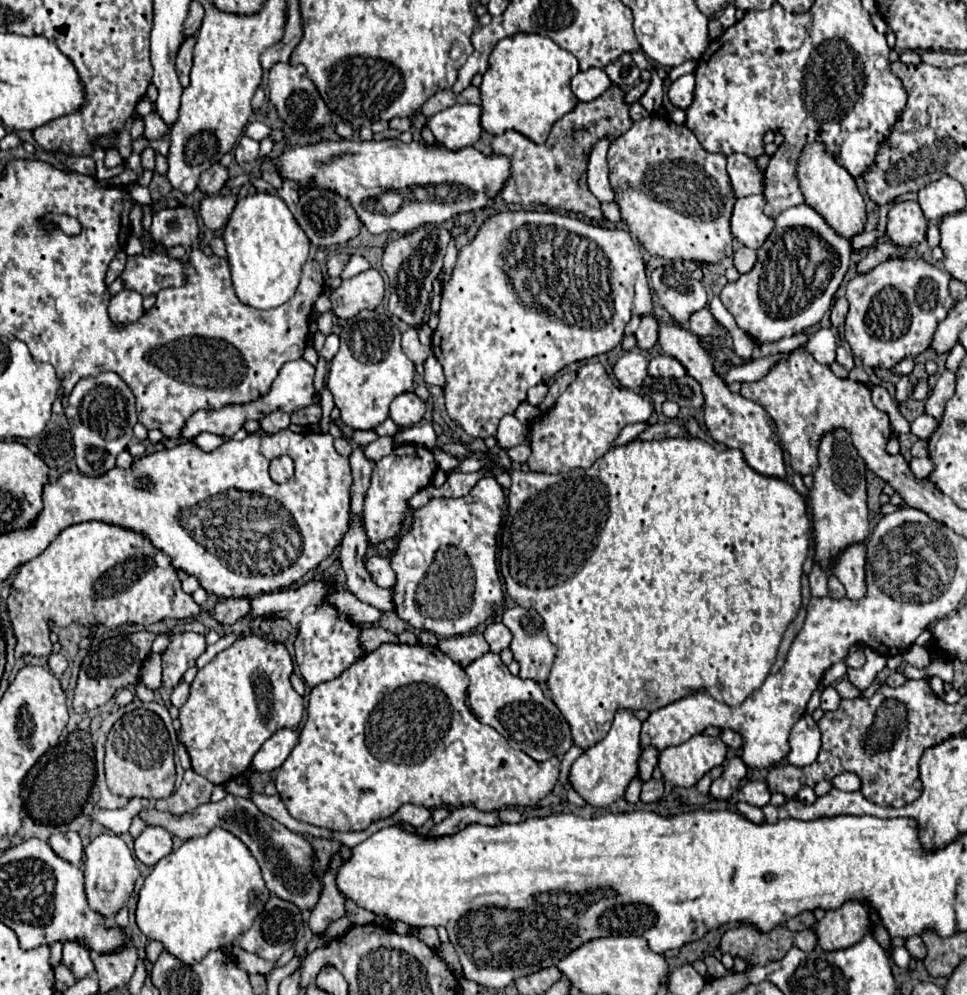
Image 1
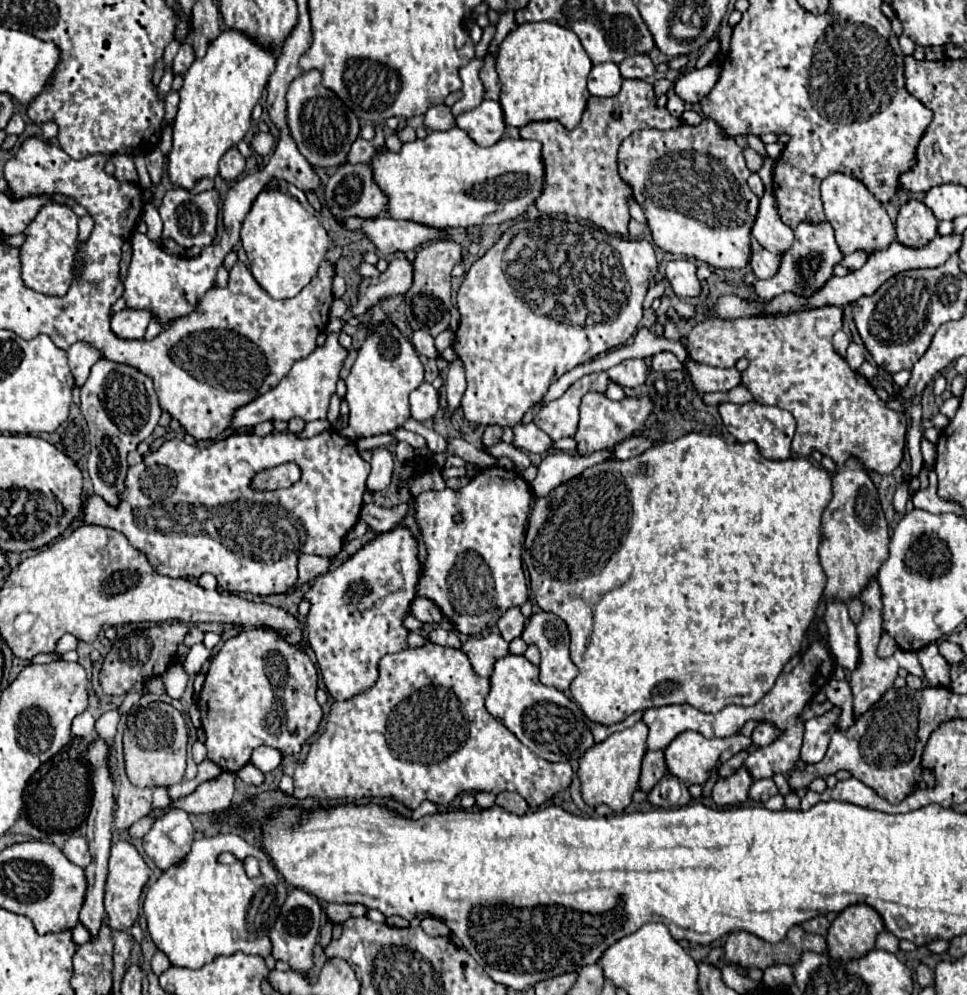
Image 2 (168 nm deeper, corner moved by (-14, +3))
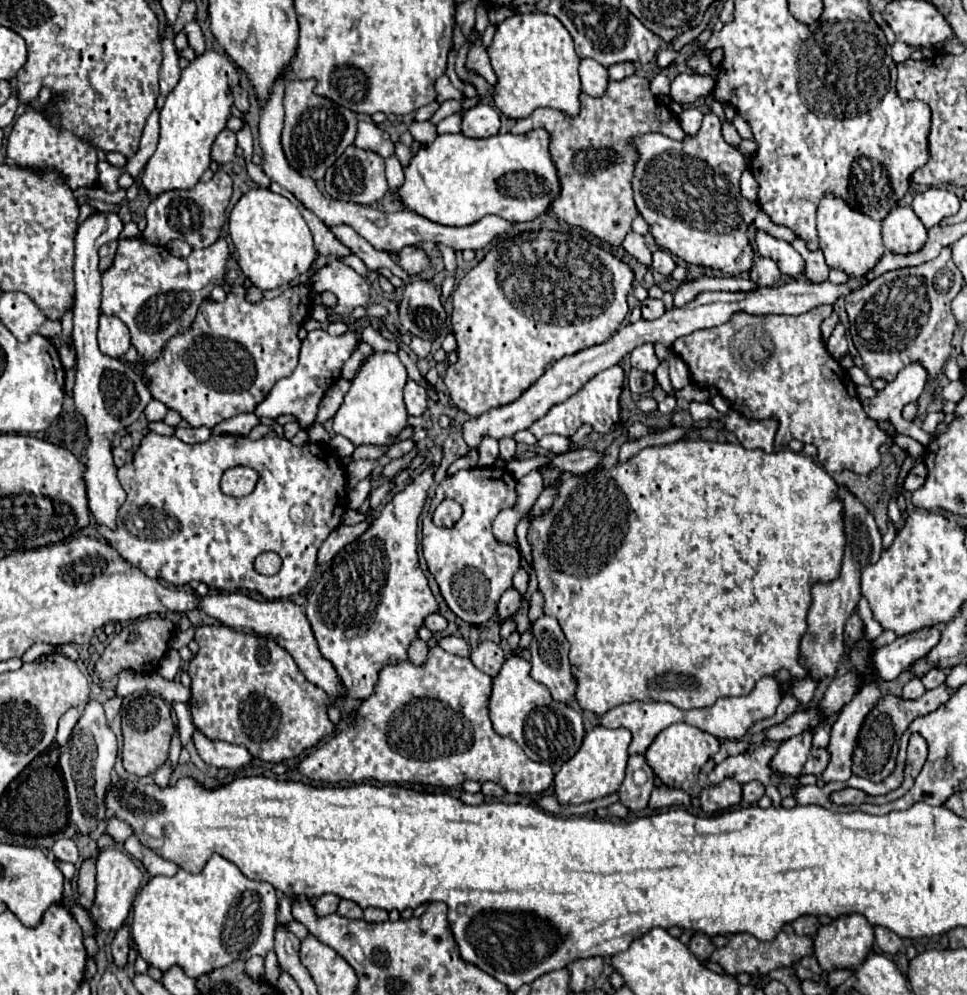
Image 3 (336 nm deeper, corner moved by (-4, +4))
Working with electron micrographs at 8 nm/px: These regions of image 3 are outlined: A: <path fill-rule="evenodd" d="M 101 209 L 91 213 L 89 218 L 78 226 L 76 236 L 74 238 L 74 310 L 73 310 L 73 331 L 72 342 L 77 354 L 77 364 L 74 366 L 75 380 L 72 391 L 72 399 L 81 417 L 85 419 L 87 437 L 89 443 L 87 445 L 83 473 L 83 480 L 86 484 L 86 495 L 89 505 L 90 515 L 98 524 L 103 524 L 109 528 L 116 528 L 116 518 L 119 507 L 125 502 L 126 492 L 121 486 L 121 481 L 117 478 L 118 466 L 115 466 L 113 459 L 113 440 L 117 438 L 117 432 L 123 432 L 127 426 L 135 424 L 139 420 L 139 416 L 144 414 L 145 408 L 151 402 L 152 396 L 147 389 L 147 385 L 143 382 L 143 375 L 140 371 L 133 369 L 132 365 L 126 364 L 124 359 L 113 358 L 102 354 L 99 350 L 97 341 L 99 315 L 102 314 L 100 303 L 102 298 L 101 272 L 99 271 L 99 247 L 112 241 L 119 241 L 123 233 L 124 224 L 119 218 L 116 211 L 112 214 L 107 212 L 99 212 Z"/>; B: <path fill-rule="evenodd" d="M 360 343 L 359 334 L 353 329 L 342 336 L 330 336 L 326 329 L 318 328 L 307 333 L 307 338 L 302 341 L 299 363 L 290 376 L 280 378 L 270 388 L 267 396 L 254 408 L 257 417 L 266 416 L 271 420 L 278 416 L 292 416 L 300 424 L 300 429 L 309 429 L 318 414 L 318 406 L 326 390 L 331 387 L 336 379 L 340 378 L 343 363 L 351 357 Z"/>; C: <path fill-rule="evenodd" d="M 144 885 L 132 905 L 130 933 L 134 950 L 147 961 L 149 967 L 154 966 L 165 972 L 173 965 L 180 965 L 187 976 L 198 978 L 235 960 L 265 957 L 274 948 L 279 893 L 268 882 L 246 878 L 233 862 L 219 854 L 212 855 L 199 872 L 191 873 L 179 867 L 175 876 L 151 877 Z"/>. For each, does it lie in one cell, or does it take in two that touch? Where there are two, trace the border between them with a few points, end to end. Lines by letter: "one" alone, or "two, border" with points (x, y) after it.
A: one
B: one
C: one

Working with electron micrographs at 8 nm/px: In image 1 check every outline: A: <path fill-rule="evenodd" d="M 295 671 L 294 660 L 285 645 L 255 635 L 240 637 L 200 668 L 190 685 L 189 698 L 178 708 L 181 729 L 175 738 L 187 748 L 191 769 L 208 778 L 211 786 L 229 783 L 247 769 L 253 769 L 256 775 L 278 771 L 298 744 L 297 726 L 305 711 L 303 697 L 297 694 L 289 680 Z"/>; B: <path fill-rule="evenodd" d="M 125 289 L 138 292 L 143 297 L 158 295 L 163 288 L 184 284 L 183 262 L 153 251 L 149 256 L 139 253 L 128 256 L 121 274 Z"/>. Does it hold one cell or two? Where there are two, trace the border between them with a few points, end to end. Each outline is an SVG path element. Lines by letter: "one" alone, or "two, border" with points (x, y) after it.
A: two, border (296, 727), (283, 727), (276, 731), (254, 754), (250, 761), (250, 768)
B: one

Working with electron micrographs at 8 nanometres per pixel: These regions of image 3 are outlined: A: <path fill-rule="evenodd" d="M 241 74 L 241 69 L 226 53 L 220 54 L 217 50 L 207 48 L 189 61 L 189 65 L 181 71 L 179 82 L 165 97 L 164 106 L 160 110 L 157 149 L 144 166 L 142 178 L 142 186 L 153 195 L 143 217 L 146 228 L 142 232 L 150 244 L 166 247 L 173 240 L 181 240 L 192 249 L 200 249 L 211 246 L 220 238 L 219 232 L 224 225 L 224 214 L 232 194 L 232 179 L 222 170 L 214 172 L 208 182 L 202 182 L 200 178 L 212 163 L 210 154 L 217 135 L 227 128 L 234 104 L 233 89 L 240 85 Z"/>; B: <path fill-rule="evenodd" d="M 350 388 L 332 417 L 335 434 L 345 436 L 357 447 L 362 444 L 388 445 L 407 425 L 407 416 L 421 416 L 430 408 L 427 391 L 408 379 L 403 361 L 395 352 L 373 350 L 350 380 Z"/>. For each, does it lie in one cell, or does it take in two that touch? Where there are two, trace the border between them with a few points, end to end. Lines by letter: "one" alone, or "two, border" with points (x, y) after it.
A: two, border (200, 181), (189, 189), (168, 189), (153, 196)
B: two, border (408, 379), (403, 386), (403, 400), (408, 415)

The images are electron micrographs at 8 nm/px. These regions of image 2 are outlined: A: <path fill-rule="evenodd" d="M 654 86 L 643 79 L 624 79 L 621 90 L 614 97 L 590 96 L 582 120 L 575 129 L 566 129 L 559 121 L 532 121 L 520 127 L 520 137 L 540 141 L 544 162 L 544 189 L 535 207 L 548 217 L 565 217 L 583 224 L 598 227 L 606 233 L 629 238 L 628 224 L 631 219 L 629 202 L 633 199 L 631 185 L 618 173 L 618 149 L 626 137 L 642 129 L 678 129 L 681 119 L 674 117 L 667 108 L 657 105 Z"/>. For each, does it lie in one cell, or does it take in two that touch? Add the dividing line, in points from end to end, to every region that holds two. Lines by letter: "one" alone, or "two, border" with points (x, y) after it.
A: one

